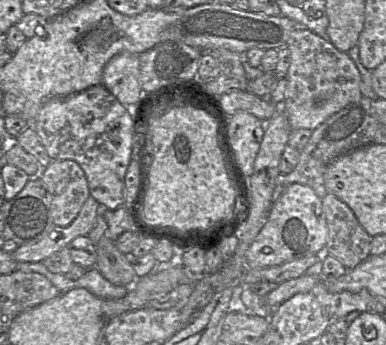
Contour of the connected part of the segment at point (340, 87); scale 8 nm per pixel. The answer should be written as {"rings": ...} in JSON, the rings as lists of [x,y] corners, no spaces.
{"rings":[[[295,23],[287,47],[291,60],[285,77],[285,99],[276,105],[284,111],[292,130],[305,128],[314,131],[330,116],[363,96],[357,66],[346,52],[339,51],[329,40],[316,35],[306,26]]]}

